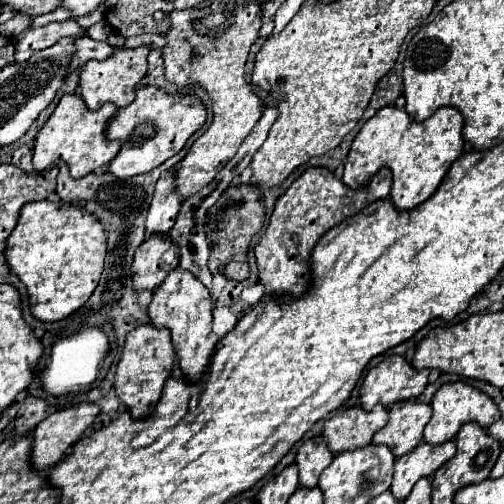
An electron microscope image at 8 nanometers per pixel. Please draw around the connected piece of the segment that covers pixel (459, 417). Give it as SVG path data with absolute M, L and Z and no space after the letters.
M463 381L441 385L437 389L437 393L433 395L431 407L433 407L433 417L427 423L427 427L425 427L425 441L431 443L431 445L439 445L439 443L455 439L459 427L465 425L465 423L469 423L469 421L475 421L481 427L489 427L499 417L497 403L487 393L483 393L481 389L471 387L471 385L463 383Z

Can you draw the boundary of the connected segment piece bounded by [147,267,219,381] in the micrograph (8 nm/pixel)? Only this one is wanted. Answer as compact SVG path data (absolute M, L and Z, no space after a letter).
M173 269L167 279L153 291L153 299L147 307L149 319L155 327L167 327L173 337L173 345L177 351L179 367L187 379L199 379L201 373L207 369L209 359L213 355L213 347L219 337L213 333L213 299L209 289L193 277L193 273L185 273L185 269Z

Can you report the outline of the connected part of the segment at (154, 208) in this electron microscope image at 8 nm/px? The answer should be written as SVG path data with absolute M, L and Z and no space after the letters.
M169 171L155 185L153 201L145 219L145 237L167 235L175 223L181 201L183 199L175 193L175 187L173 187L173 171Z

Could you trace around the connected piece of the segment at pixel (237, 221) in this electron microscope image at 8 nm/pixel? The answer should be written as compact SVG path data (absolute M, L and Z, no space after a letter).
M237 185L229 187L219 201L207 211L205 219L205 233L211 243L211 257L209 257L209 271L213 275L225 275L227 279L243 281L249 277L249 263L247 251L251 239L259 233L265 219L265 207L259 203L259 195L255 193L253 185Z

